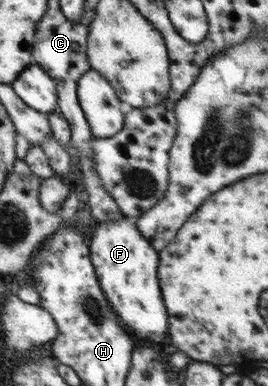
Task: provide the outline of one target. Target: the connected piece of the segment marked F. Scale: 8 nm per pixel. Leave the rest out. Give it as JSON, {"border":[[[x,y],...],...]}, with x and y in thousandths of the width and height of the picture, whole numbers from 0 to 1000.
{"border":[[[459,560],[425,575],[362,578],[340,614],[336,650],[347,650],[347,689],[422,806],[433,806],[485,858],[504,858],[500,868],[612,894],[631,868],[627,808],[586,710],[593,653],[530,611],[507,573]]]}

